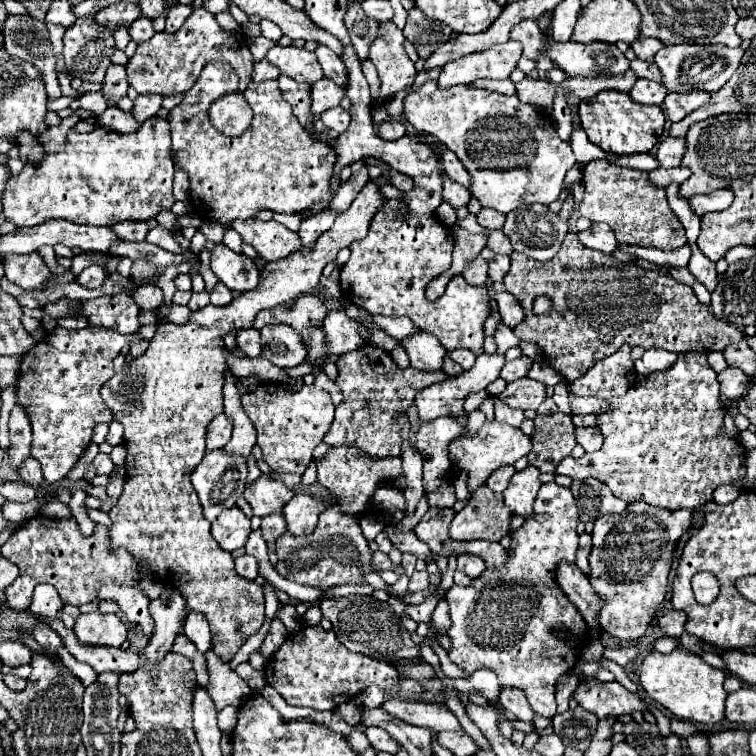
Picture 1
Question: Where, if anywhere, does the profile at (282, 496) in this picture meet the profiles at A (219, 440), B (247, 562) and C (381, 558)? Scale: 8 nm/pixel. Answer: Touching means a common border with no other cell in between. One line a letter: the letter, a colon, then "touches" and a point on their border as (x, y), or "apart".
A: apart
B: apart
C: apart

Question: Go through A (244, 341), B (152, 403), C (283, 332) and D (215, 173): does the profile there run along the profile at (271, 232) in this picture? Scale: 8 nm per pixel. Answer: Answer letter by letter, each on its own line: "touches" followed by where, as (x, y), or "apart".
A: apart
B: touches (281, 258)
C: apart
D: touches (242, 218)

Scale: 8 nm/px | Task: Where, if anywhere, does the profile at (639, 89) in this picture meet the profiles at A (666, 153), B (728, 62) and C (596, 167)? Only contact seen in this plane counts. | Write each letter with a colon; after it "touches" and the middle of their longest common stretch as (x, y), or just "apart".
A: apart
B: touches (663, 87)
C: apart

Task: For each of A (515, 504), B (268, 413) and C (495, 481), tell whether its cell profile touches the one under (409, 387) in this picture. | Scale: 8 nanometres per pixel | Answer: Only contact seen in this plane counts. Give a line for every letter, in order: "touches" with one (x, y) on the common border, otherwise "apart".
A: apart
B: touches (331, 424)
C: apart

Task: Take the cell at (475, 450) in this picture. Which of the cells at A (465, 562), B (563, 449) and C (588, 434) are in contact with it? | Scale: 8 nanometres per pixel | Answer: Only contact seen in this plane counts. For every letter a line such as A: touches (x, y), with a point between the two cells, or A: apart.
A: apart
B: touches (532, 445)
C: apart

